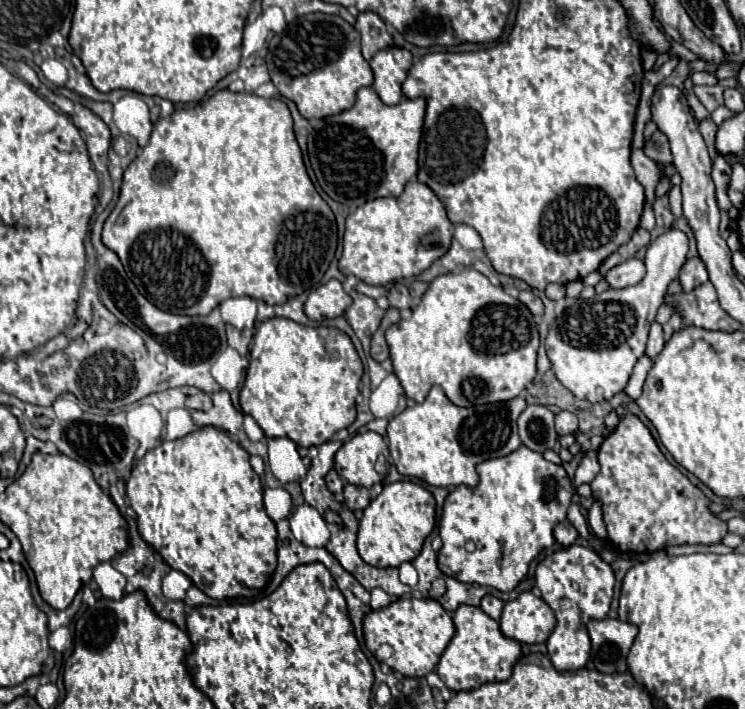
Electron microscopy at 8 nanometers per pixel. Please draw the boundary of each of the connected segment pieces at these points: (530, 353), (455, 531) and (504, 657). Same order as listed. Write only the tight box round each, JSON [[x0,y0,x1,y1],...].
[[387,268,539,406],[437,446,573,592],[437,606,521,692]]

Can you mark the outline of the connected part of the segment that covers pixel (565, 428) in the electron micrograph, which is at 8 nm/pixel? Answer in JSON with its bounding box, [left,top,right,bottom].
[555,412,579,436]

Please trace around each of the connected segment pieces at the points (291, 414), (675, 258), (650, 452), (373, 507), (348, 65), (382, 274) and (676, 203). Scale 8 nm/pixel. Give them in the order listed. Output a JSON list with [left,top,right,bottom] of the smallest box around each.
[[239,318,363,448],[545,230,687,402],[591,414,727,554],[356,480,435,568],[267,12,373,120],[339,180,453,286],[668,186,683,218]]

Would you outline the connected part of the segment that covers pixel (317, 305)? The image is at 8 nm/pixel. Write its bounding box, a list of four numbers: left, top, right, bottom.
[305,280,351,322]

